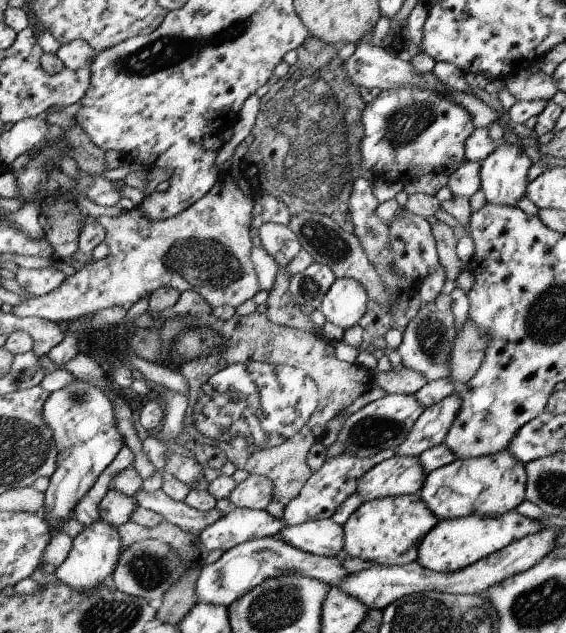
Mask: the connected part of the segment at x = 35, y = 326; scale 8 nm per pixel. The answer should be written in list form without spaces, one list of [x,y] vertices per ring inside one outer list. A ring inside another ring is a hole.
[[[19,317],[16,318],[16,326],[30,335],[33,340],[31,350],[37,357],[56,346],[64,338],[64,330],[56,323],[46,319],[36,317]]]

